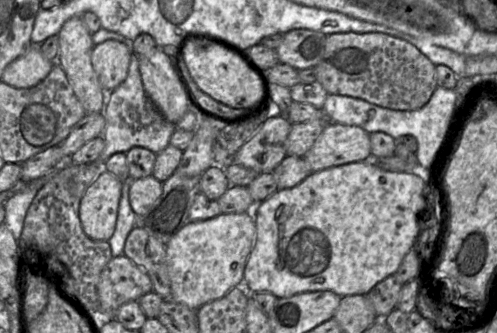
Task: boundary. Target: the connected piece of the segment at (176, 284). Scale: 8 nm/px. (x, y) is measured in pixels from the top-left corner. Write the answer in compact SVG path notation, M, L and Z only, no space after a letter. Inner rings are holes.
M251 212L189 221L165 244L170 299L197 311L203 305L224 297L243 282L255 236L256 225Z

